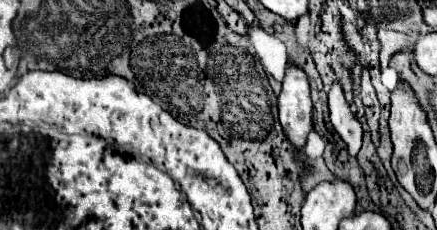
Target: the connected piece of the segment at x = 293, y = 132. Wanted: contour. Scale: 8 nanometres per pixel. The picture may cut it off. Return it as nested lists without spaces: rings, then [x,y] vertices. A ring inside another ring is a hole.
[[[289,65],[287,75],[283,81],[283,91],[279,95],[279,123],[291,141],[295,153],[299,153],[309,137],[311,131],[311,95],[309,95],[309,81],[307,75],[299,69]]]

